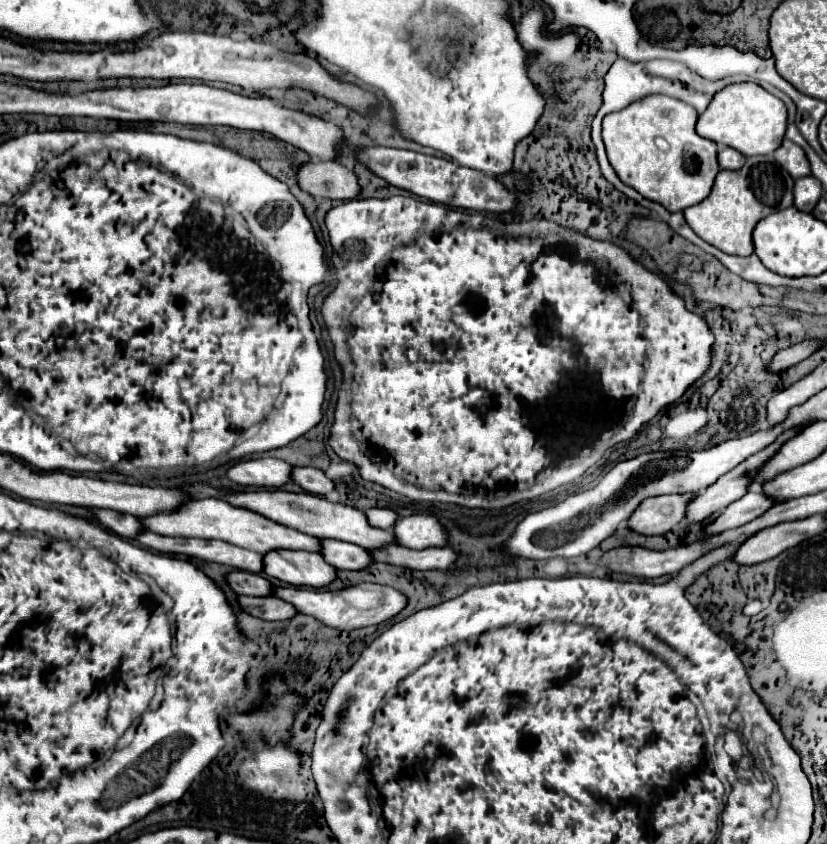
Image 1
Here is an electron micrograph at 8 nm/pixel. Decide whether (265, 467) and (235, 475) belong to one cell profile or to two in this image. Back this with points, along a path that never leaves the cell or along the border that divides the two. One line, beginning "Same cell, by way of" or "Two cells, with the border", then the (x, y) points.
Same cell, by way of (240, 470)

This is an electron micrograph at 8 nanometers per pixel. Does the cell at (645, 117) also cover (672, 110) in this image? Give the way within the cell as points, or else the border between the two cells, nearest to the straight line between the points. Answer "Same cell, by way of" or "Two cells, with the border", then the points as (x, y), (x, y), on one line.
Same cell, by way of (660, 107)

